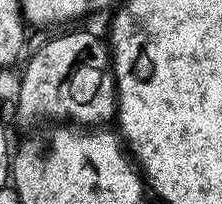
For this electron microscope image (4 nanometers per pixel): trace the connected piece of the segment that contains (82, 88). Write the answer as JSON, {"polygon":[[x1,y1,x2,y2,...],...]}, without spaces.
{"polygon":[[67,32,64,36,55,36,52,40,47,40,35,53,31,56,31,61,23,68,23,81,19,84,19,94,17,94,18,101,18,115,24,120,39,120,43,122,70,122,75,126,99,126,107,120,116,115,117,112,117,93,115,91,115,74,111,66,111,53,108,45,99,36,94,36,91,32]]}

